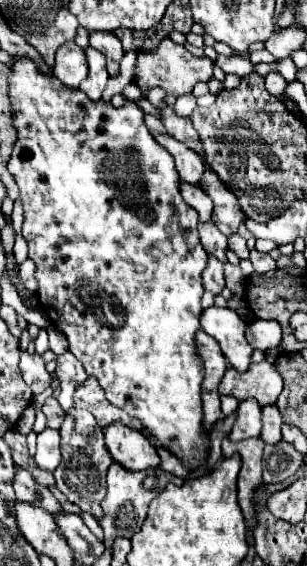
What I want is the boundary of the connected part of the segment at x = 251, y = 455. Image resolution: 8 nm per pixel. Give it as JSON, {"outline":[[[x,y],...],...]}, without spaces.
{"outline":[[[230,438],[222,440],[224,458],[230,458],[232,454],[242,456],[242,468],[238,474],[238,504],[244,512],[248,526],[254,526],[252,492],[262,482],[262,450],[264,450],[262,438],[248,438],[248,440],[240,440],[240,442],[234,442]]]}

